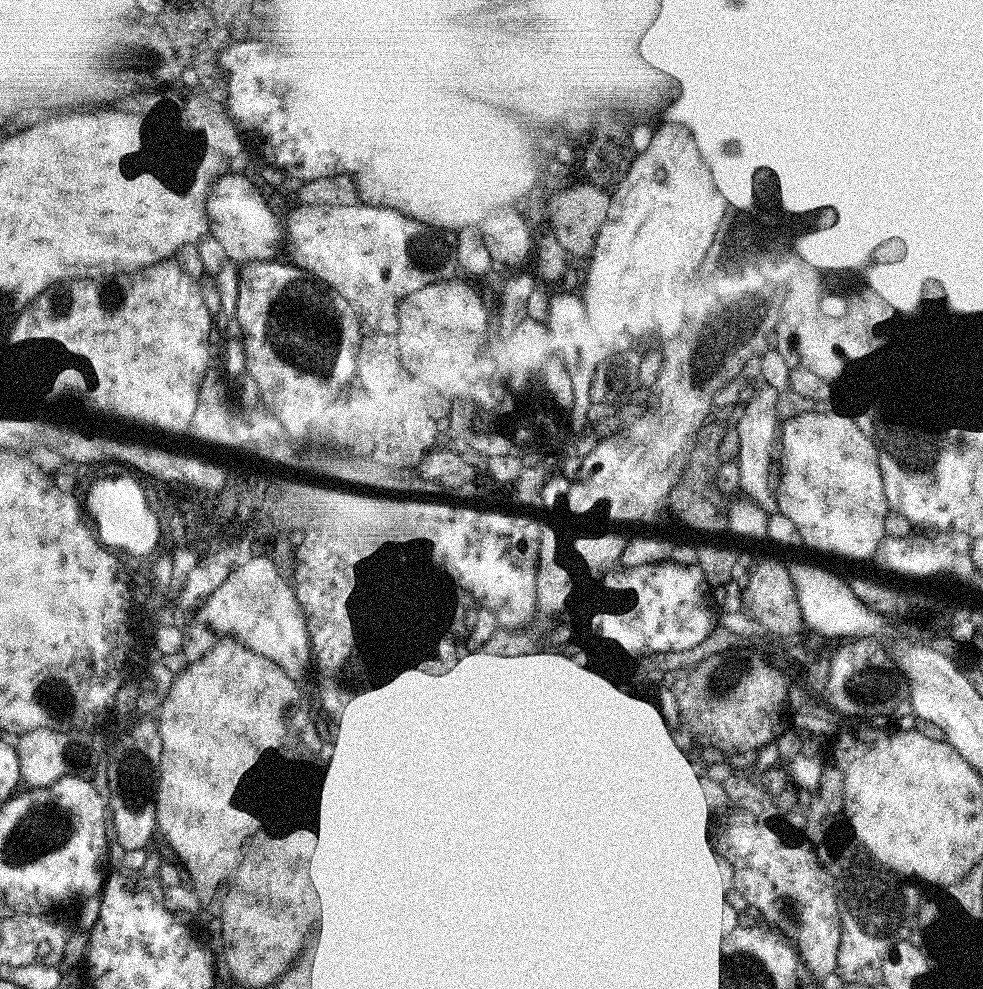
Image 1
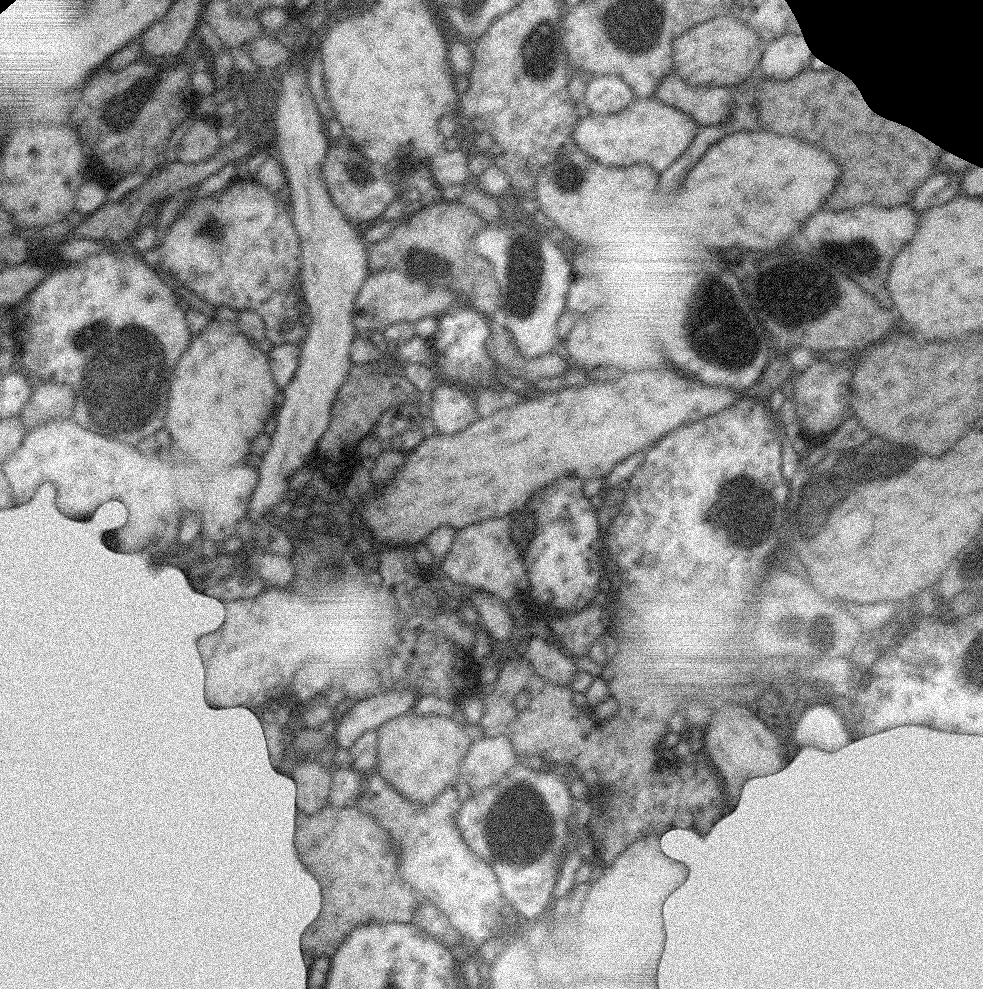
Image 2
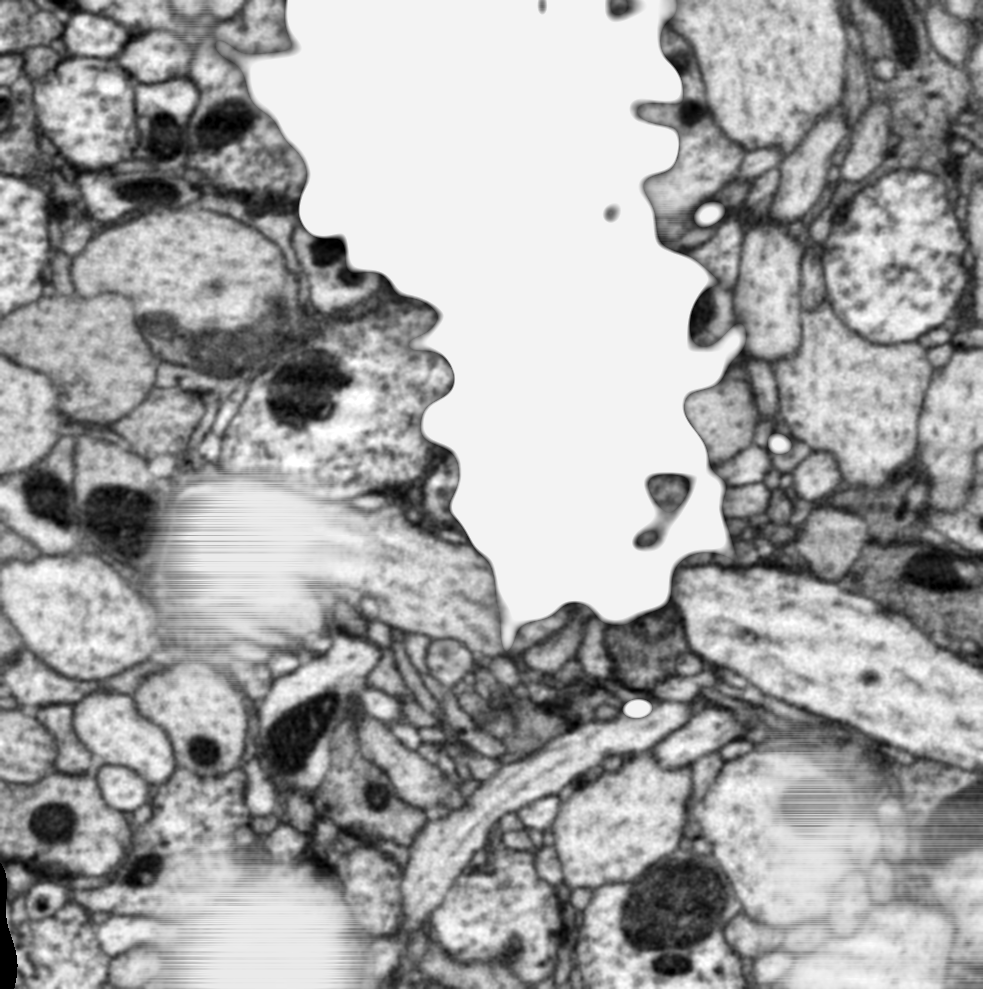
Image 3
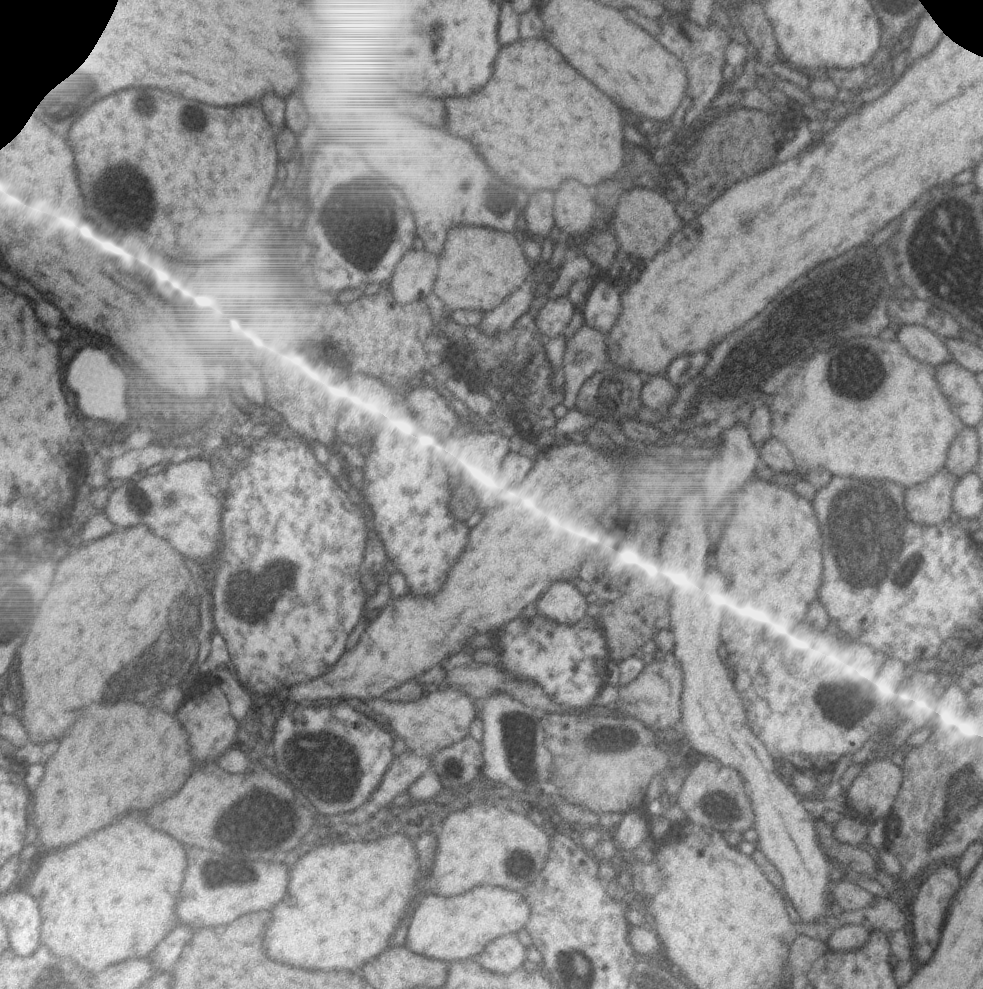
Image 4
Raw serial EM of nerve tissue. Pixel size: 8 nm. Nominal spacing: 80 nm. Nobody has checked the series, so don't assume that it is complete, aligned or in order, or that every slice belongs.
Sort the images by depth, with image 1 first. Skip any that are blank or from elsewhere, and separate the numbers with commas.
1, 4, 2, 3

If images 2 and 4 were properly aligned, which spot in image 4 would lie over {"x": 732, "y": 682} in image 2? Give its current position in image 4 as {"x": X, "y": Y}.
{"x": 211, "y": 429}

